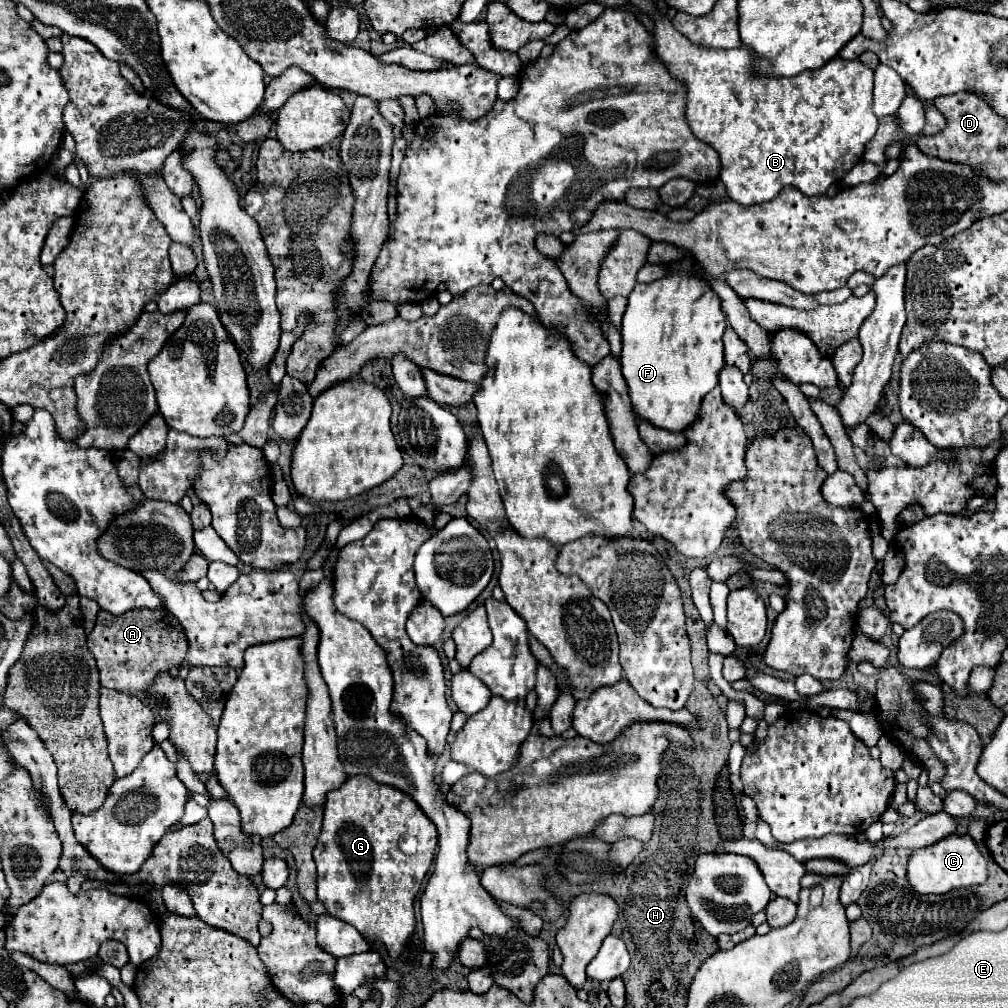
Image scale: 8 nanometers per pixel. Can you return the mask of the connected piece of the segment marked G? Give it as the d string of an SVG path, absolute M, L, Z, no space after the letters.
M351 776L337 790L327 794L323 828L319 834L321 850L313 850L317 864L317 896L327 914L355 926L365 940L381 940L393 958L405 952L407 940L415 930L413 900L433 862L437 848L435 824L405 792L379 784L369 776Z

